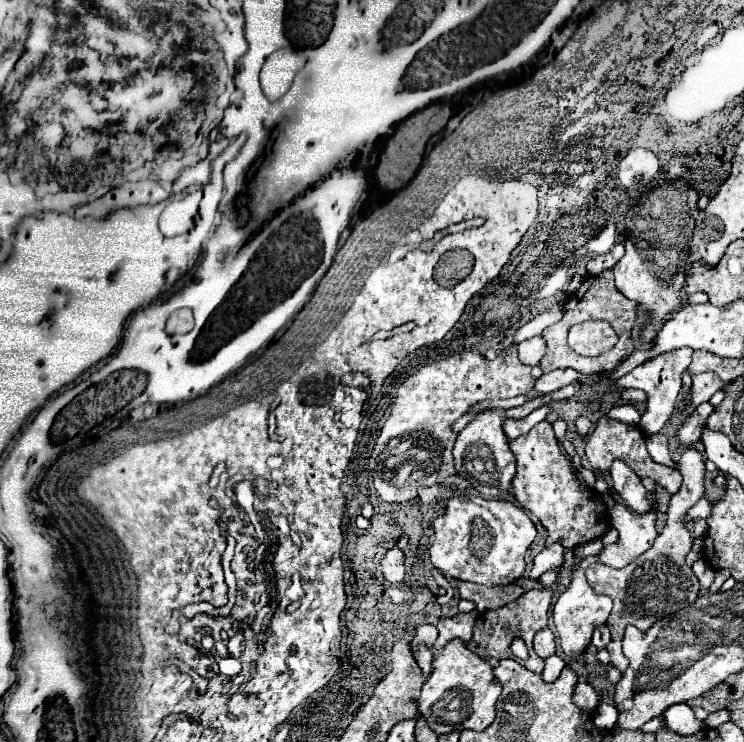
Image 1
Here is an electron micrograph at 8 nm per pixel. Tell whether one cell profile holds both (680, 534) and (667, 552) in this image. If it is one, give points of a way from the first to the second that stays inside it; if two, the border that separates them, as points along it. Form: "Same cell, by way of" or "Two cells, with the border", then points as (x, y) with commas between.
Same cell, by way of (666, 546)

